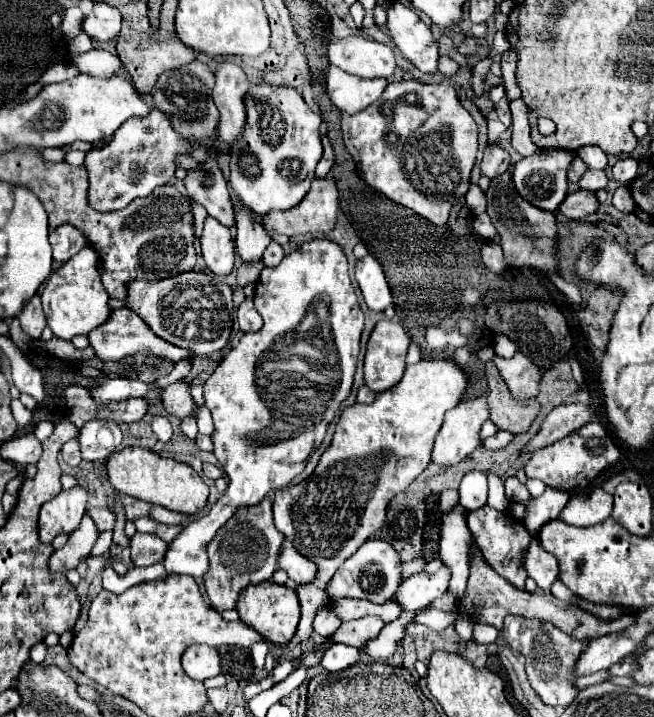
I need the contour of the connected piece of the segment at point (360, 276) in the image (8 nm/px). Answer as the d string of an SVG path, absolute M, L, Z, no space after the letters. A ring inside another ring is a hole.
M366 255L356 263L356 281L366 305L372 311L384 311L388 305L392 305L392 293L384 271L372 255Z

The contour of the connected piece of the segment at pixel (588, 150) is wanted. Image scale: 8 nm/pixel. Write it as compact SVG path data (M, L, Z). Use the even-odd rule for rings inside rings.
M584 146L580 148L578 157L582 157L582 161L584 161L590 169L604 170L608 163L607 155L598 146Z

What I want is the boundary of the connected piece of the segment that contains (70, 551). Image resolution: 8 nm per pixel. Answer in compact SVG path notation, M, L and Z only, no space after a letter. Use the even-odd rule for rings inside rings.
M84 515L80 527L74 533L70 533L68 543L50 555L50 561L48 561L50 571L68 573L70 569L76 569L80 561L90 557L90 551L92 551L96 539L98 539L98 529L96 529L94 521L88 515Z

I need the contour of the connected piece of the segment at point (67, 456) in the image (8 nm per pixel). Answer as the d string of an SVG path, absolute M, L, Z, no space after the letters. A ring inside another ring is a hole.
M70 439L70 441L64 443L64 447L62 447L62 459L64 459L70 467L78 467L78 463L82 461L82 459L80 459L78 439Z

